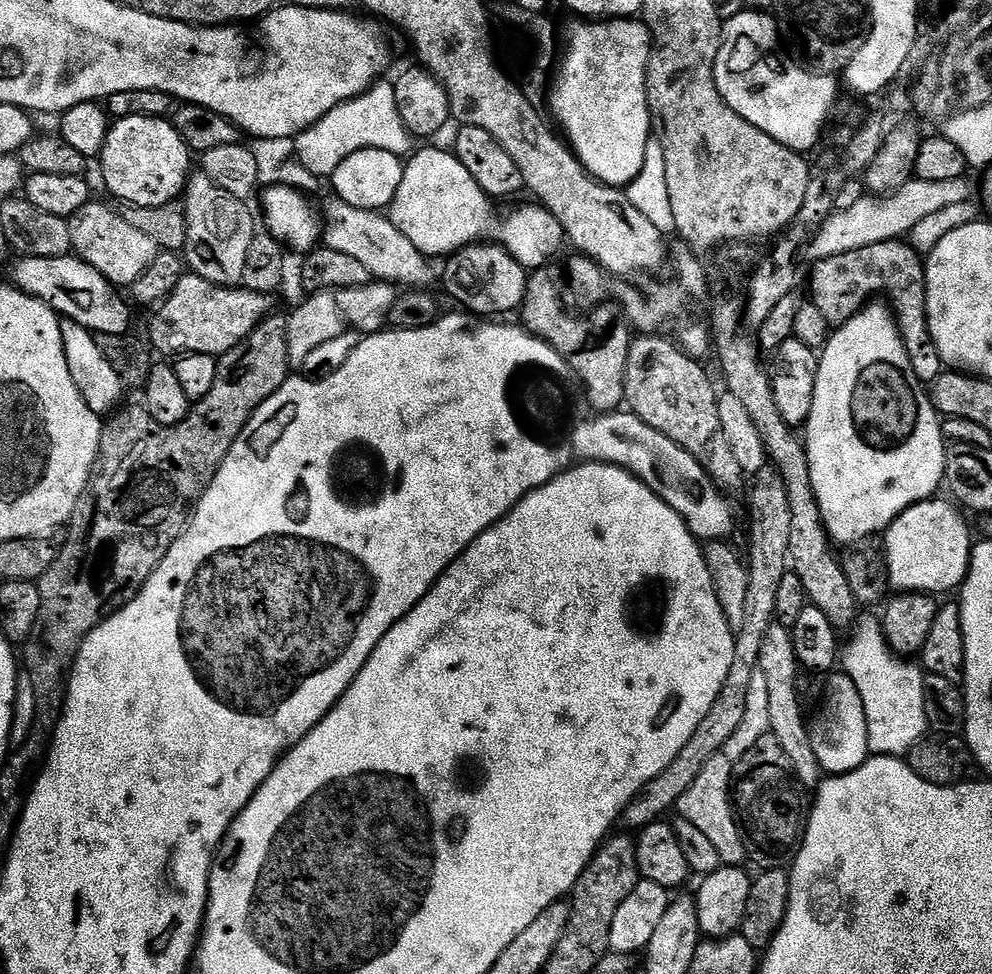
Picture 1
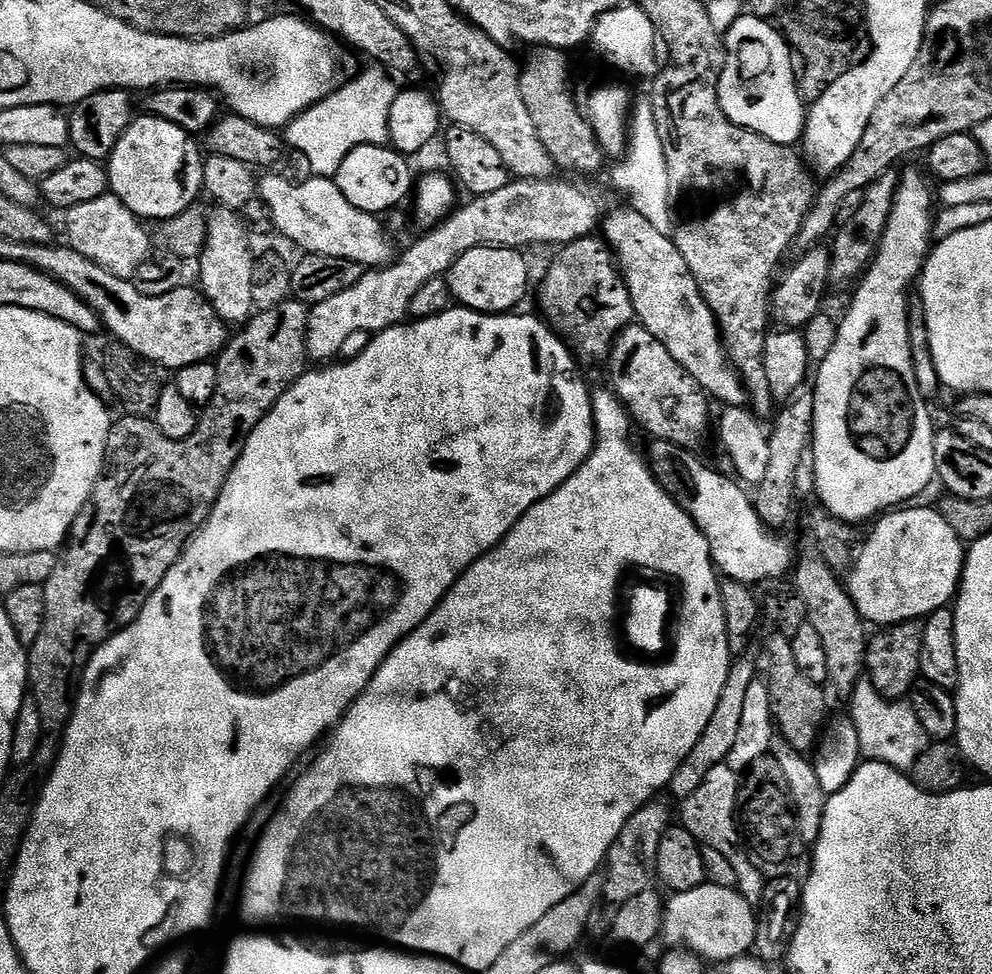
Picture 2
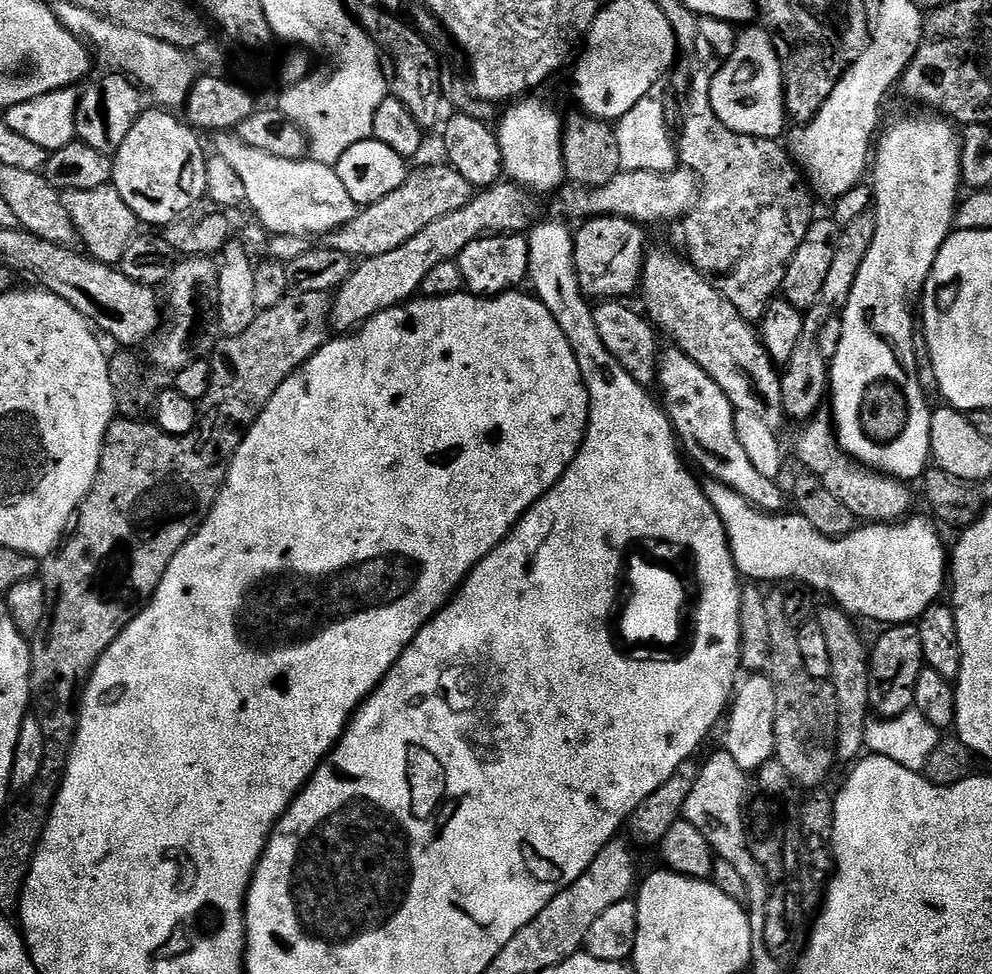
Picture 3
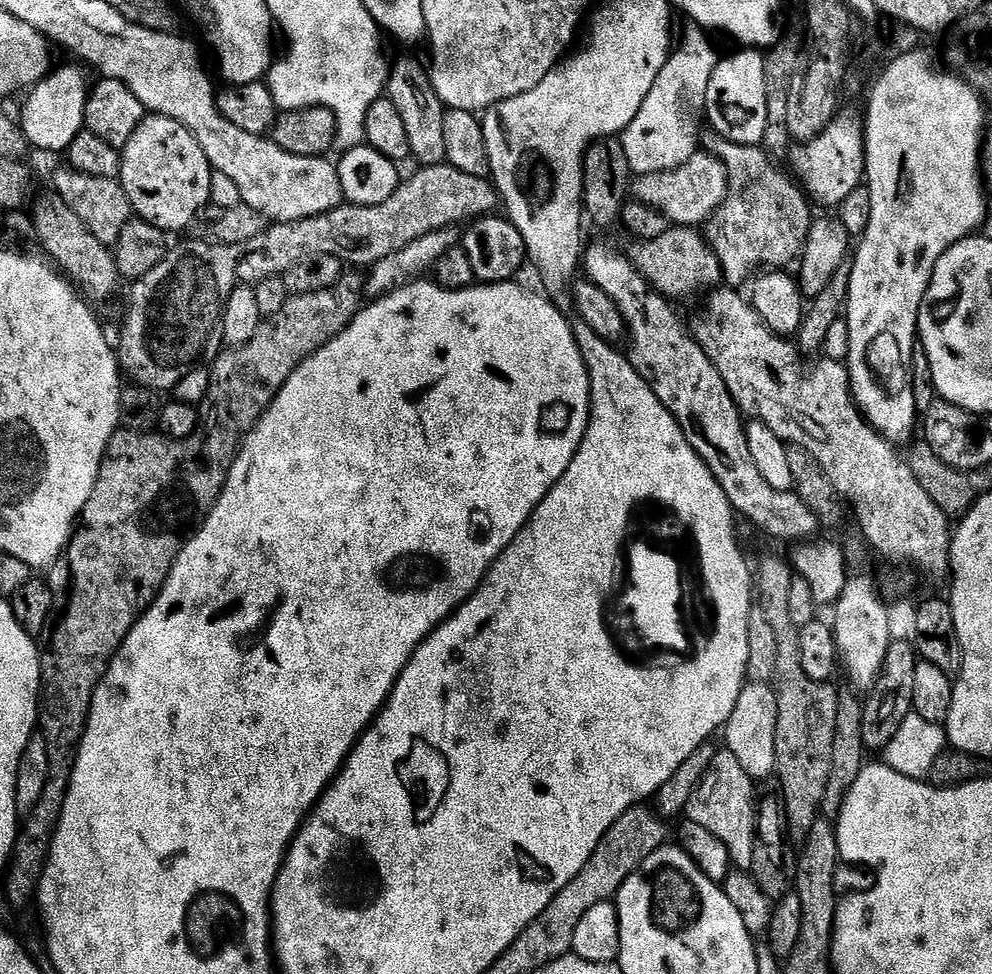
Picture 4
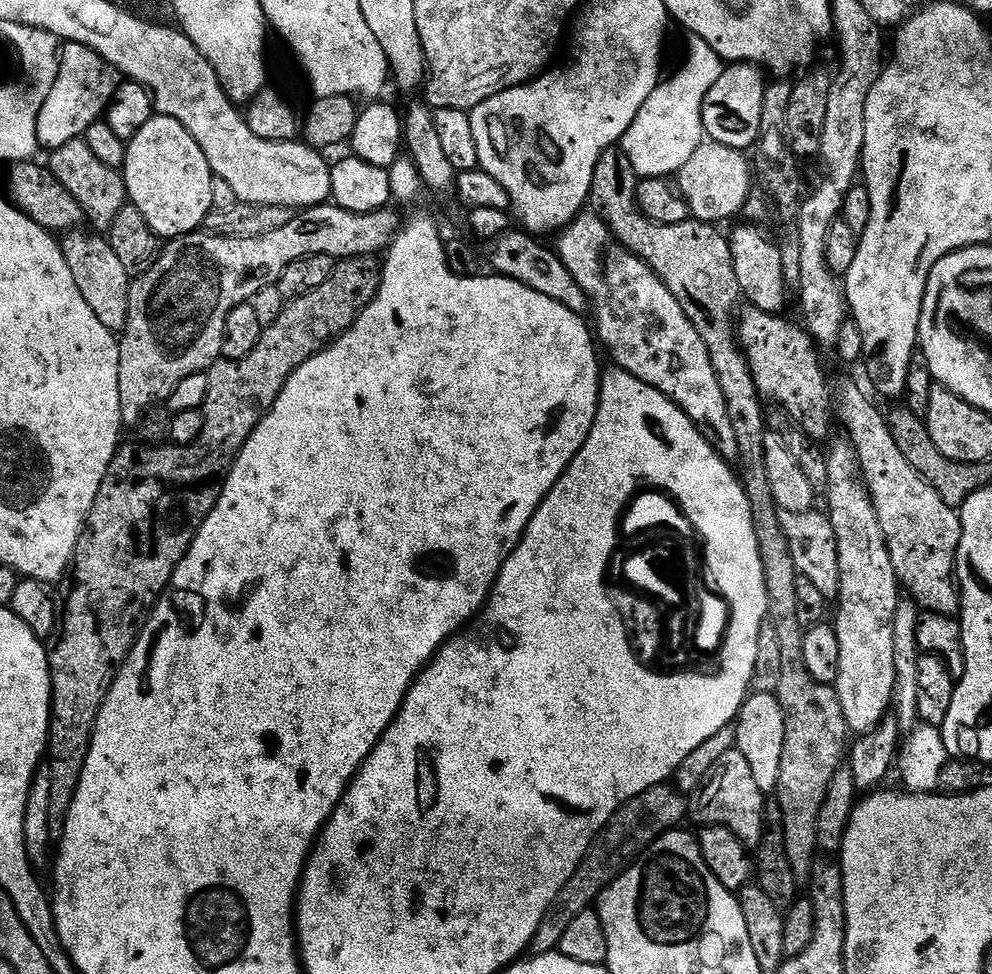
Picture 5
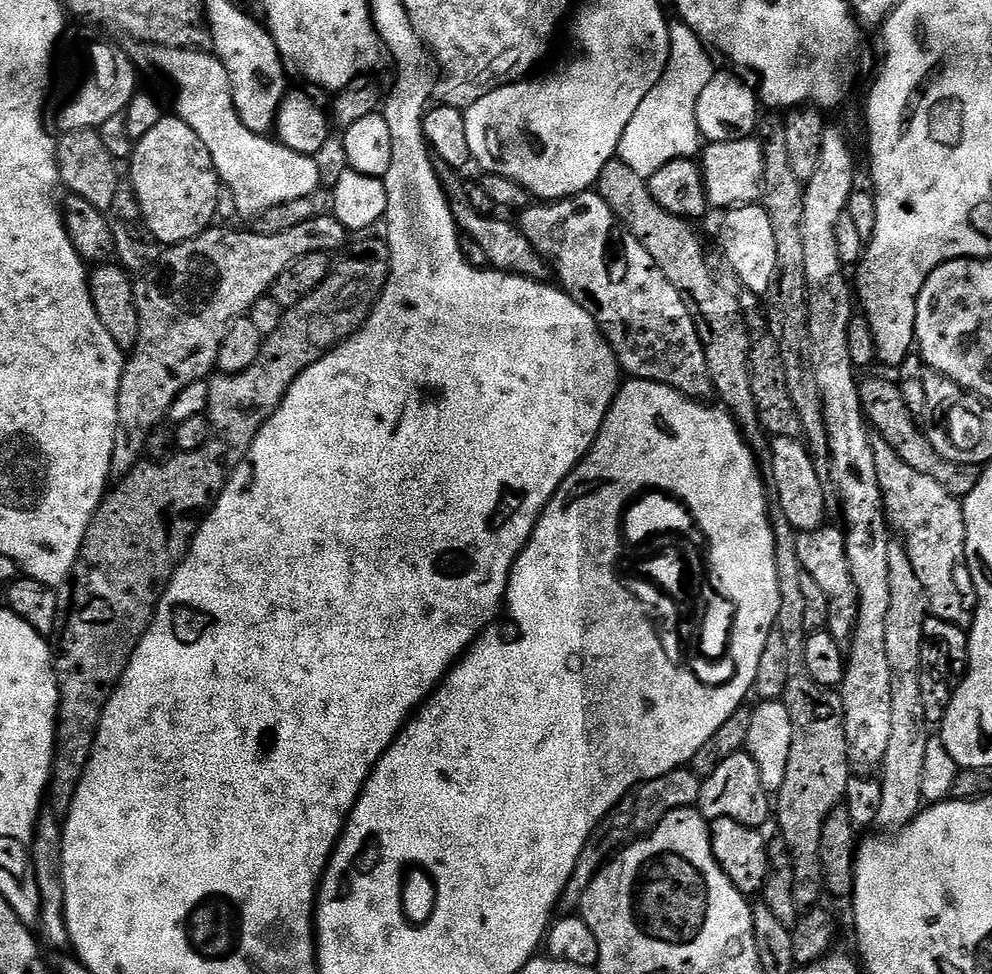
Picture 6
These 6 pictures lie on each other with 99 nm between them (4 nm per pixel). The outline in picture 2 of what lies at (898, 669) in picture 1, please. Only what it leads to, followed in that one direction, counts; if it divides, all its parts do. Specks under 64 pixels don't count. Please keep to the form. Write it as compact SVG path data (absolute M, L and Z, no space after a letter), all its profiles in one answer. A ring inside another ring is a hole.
M861 679L850 693L852 712L860 742L860 755L865 761L889 764L892 768L912 770L916 760L930 743L928 731L922 726L915 708L900 698L886 698L871 679Z

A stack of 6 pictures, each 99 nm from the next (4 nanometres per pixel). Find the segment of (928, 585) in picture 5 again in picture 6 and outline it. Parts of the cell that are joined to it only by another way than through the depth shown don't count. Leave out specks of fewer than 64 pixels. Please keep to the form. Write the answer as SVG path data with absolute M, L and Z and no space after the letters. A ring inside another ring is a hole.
M877 439L872 449L889 525L900 531L899 539L908 551L910 566L914 566L914 574L918 574L918 582L926 590L929 613L942 618L942 622L954 622L954 626L965 630L971 628L976 613L976 591L966 562L963 503L946 494L934 478L918 474L914 466L906 466L885 440Z

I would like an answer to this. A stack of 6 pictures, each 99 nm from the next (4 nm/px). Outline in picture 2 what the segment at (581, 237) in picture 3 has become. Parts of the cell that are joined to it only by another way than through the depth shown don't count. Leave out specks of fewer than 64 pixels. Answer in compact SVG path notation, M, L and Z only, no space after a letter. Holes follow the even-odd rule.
M599 235L578 238L574 242L563 245L557 252L560 253L553 258L548 273L538 284L544 290L544 300L560 300L560 304L552 308L551 327L567 341L571 351L581 361L600 359L603 361L611 353L612 344L616 341L616 336L621 329L633 323L636 311L630 302L630 290L626 286L623 274L620 273L612 249Z

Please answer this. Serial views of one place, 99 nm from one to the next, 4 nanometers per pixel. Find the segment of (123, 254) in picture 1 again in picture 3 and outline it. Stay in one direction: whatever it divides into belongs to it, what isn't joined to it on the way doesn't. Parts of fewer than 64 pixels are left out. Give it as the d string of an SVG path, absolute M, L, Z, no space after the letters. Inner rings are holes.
M107 184L98 186L98 190L66 190L60 193L60 198L73 219L79 243L84 243L83 251L103 264L119 265L122 254L126 254L126 246L138 235L136 215L122 202L122 194Z

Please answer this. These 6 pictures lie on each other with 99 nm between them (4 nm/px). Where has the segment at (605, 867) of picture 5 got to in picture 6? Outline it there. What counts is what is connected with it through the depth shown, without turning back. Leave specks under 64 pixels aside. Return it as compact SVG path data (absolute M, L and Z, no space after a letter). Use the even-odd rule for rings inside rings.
M685 766L675 768L673 772L667 772L653 780L645 780L644 783L636 785L627 796L623 796L612 813L596 827L596 833L586 842L586 846L574 866L574 874L564 891L563 911L572 914L579 909L580 900L586 894L590 882L613 853L623 848L625 844L630 844L633 840L639 840L641 836L647 836L648 833L653 832L658 826L658 822L662 818L666 818L668 812L695 806L698 802L701 783L701 777L697 776L691 767Z

